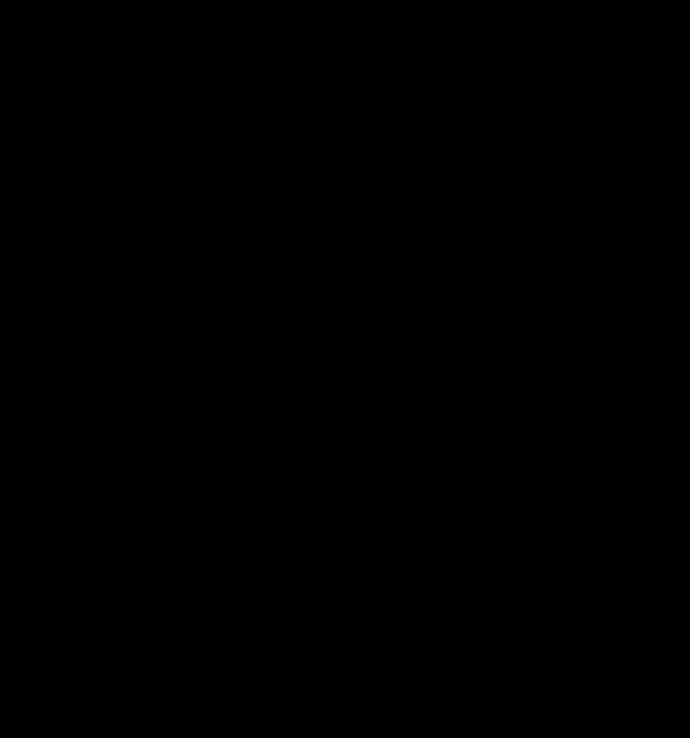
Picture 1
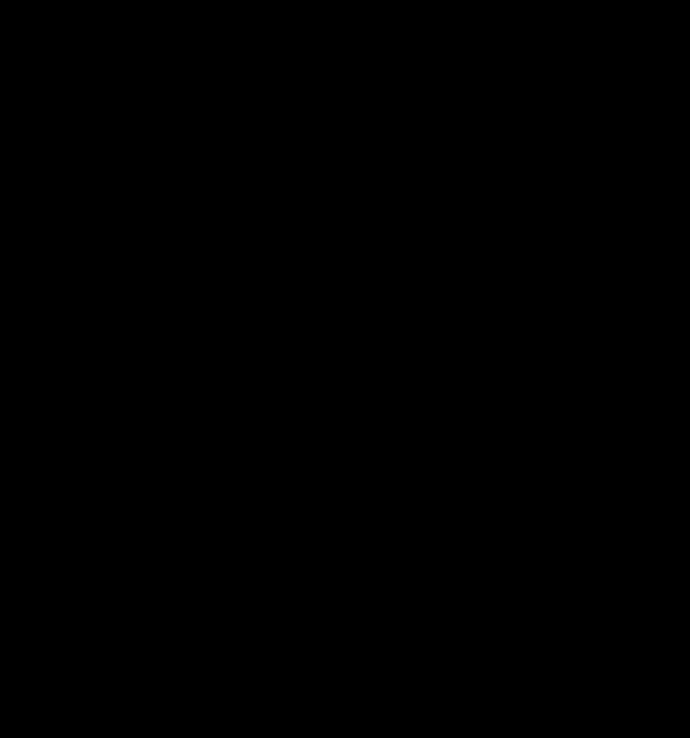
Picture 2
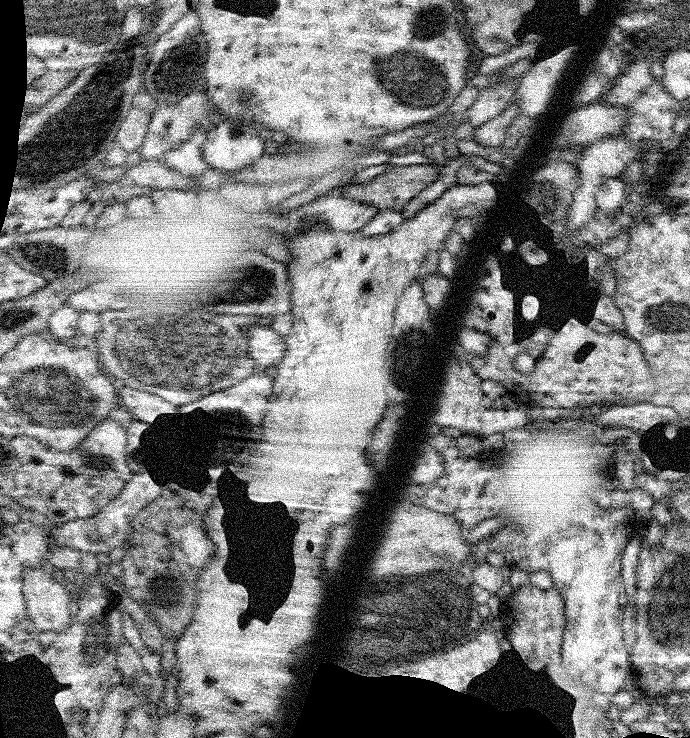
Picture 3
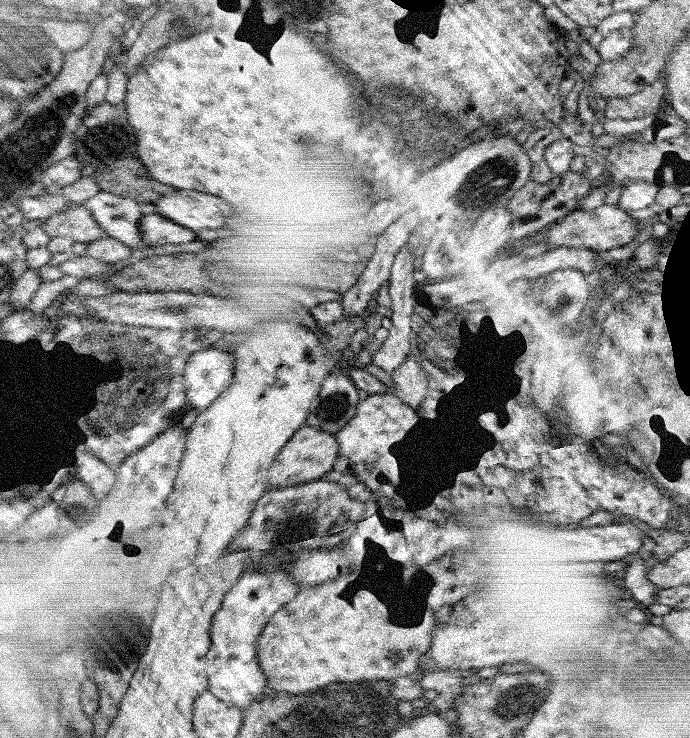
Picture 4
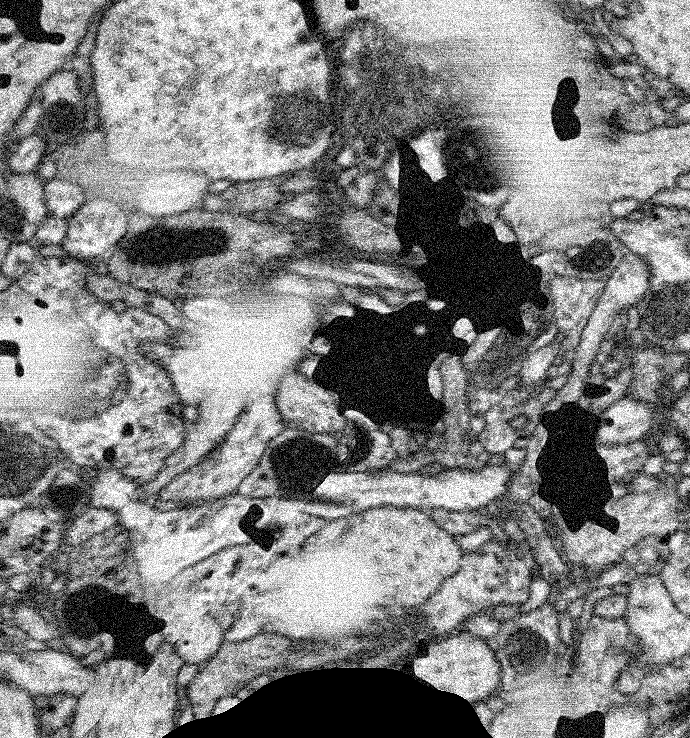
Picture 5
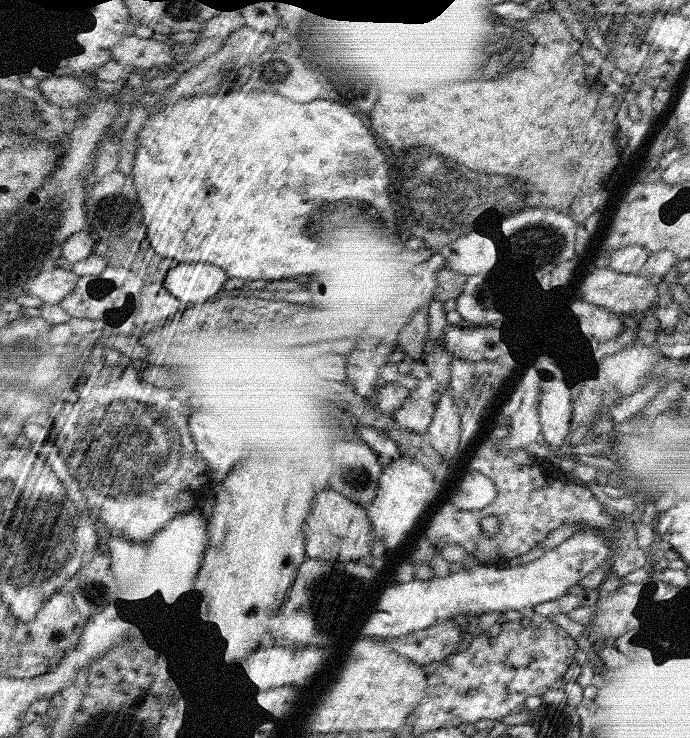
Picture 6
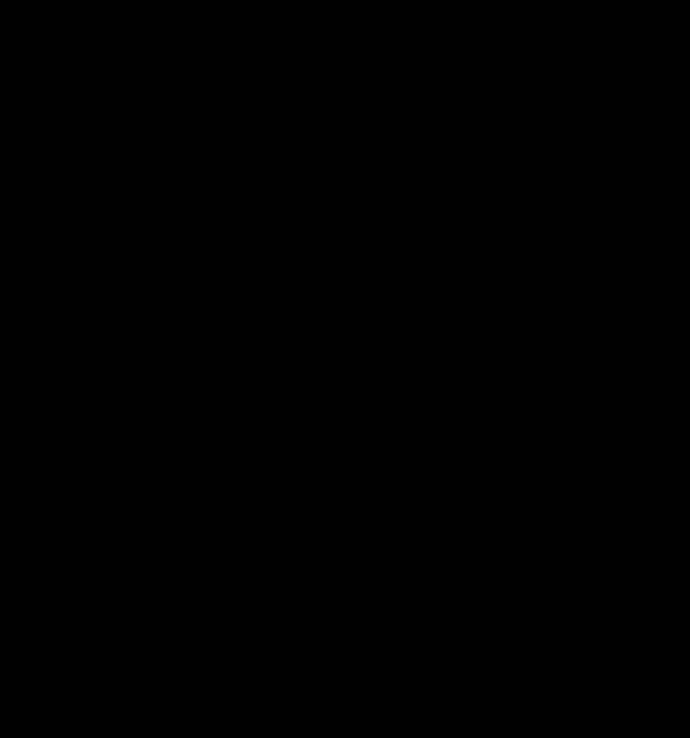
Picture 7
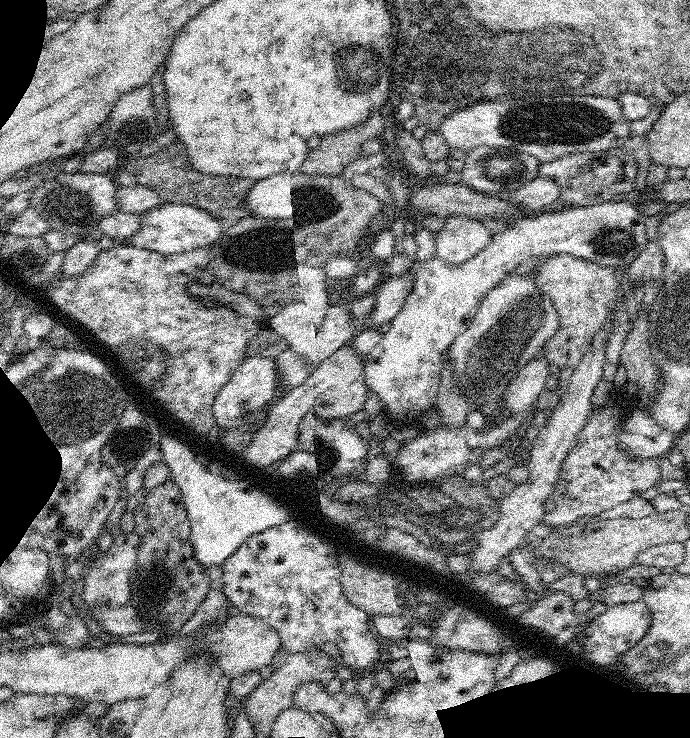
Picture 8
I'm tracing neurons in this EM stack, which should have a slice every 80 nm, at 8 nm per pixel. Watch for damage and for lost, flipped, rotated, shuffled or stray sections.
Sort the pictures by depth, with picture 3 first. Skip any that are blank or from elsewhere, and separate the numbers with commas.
3, 4, 6, 5, 8

